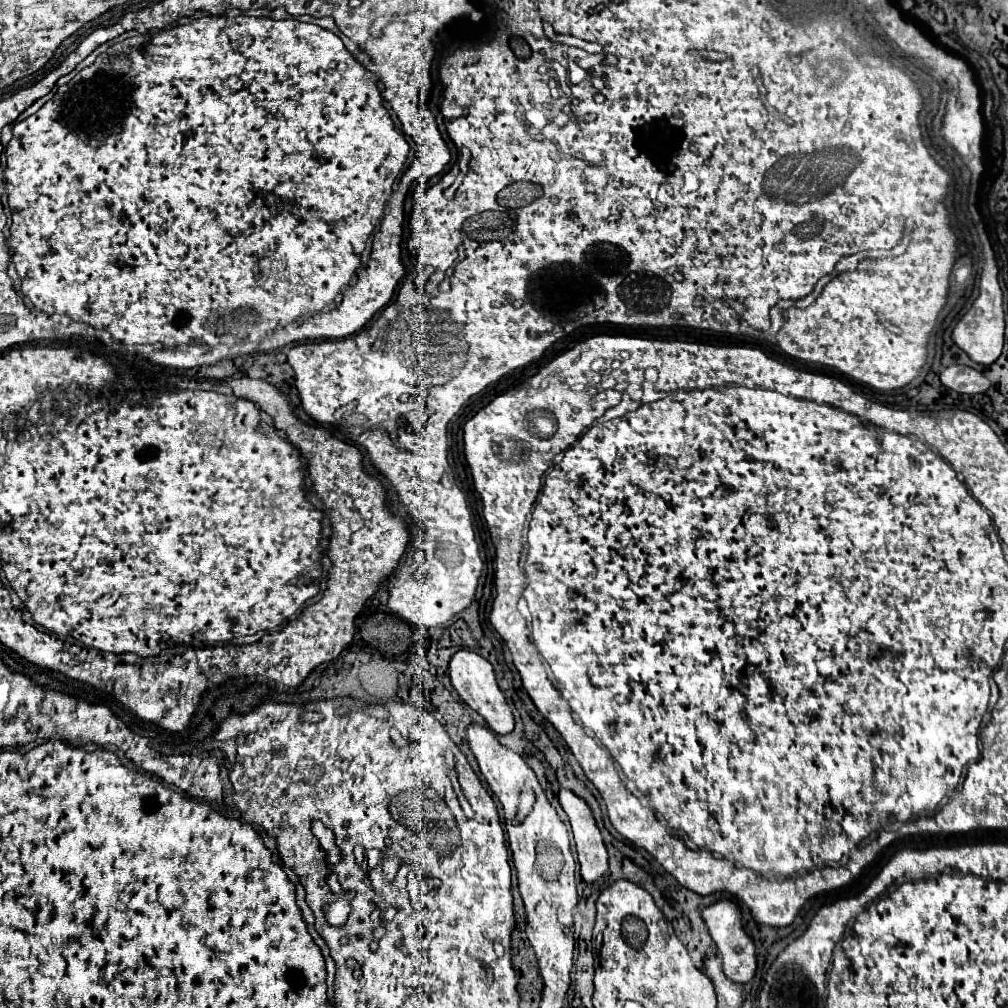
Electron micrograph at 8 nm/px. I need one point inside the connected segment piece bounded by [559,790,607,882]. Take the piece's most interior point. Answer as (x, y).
(592, 853)

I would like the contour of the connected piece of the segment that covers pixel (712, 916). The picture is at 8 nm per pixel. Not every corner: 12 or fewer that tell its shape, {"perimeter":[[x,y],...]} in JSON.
{"perimeter":[[731,900],[705,908],[703,918],[723,956],[725,976],[749,982],[757,946]]}

